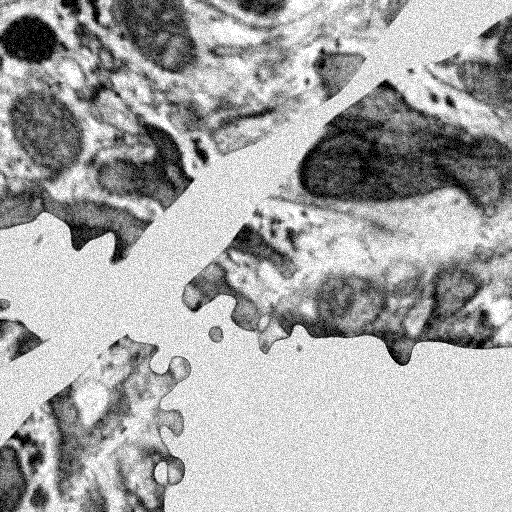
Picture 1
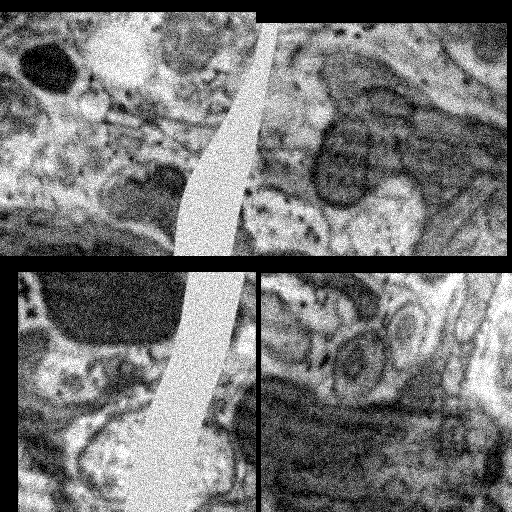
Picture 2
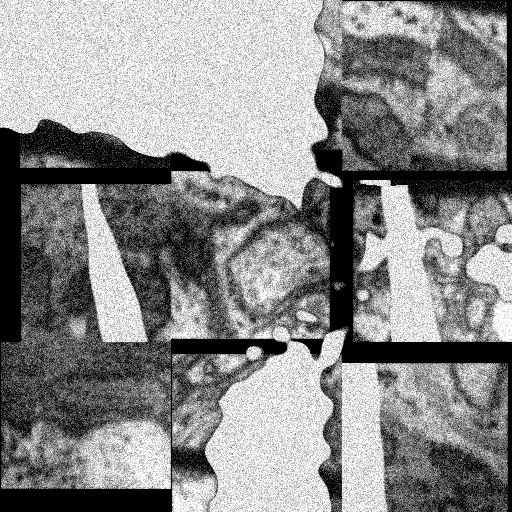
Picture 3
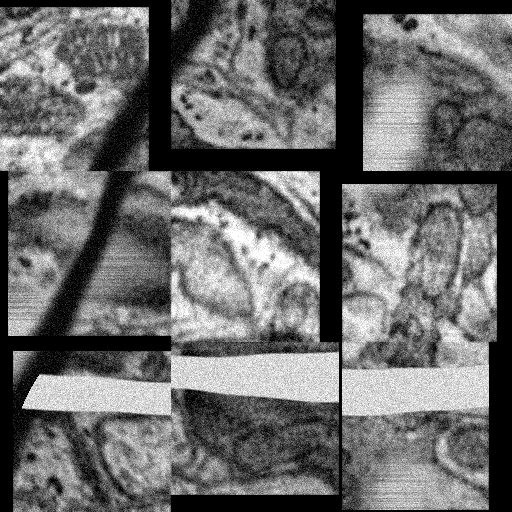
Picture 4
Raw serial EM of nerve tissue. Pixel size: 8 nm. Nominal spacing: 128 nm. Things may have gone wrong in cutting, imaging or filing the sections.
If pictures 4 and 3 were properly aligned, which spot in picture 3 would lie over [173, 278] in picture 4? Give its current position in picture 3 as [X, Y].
[352, 150]

